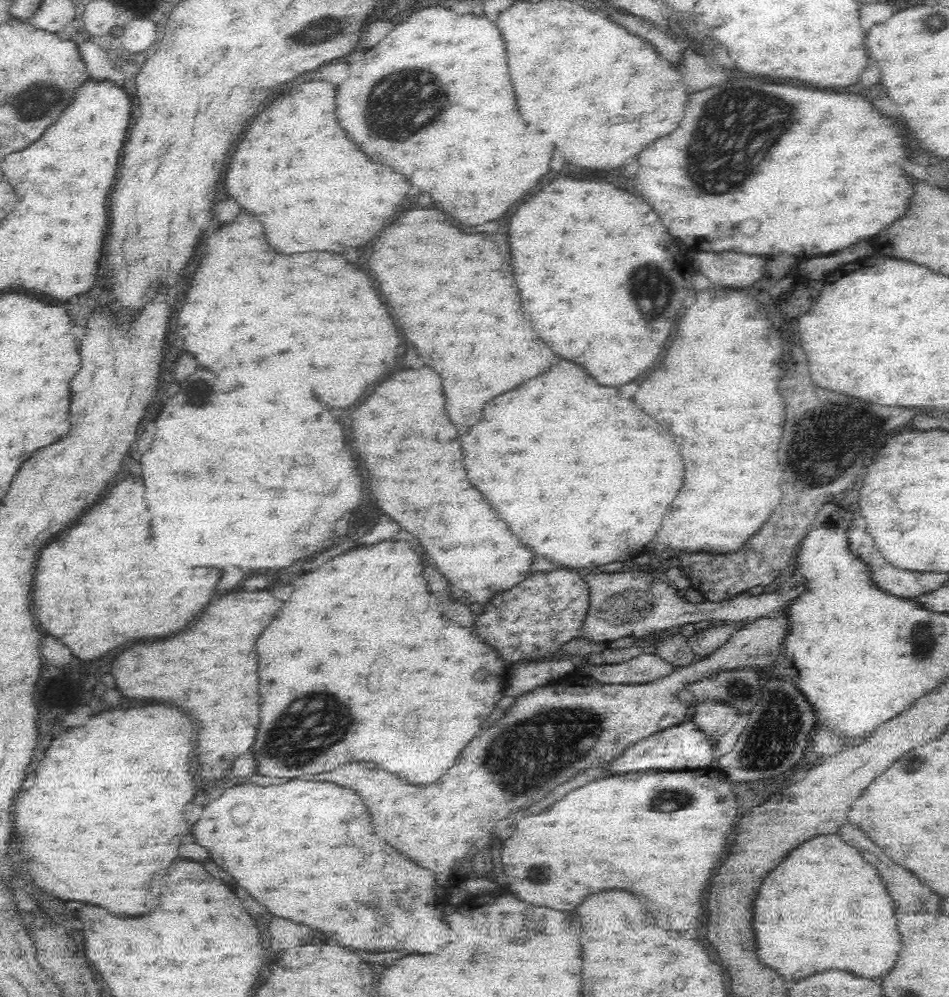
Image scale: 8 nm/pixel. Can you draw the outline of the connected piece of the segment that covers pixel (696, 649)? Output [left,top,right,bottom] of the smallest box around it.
[687,623,738,659]

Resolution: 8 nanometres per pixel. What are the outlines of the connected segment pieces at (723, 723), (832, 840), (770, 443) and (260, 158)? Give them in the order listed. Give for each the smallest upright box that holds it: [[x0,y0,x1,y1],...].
[[690,699,738,744],[751,834,900,980],[634,273,786,554],[224,82,410,254]]

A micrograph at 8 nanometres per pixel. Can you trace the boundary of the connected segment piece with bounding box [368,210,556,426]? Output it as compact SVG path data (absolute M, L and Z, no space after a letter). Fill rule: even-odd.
M408 210L374 238L368 268L386 298L388 312L392 310L390 316L396 318L398 330L414 344L426 364L440 374L446 414L454 424L478 424L482 406L490 398L524 384L554 364L556 356L538 336L534 336L530 320L522 314L504 234L462 234L444 224L438 210Z

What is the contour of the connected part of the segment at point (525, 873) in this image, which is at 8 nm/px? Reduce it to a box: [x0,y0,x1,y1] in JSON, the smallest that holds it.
[502,770,736,920]

